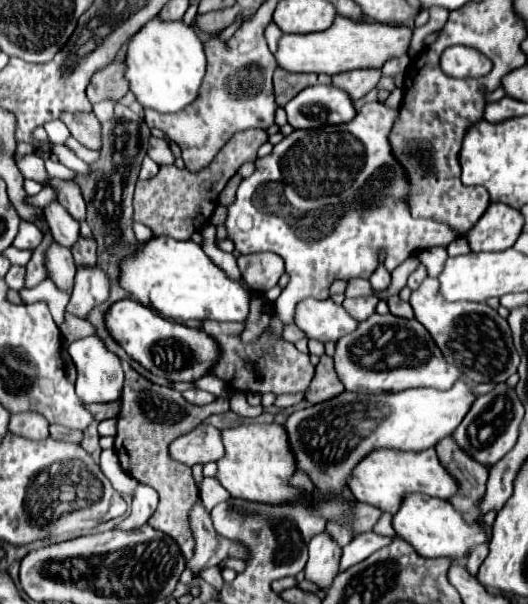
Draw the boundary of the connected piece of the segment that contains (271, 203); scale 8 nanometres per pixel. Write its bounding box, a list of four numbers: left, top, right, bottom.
[226,102,460,338]

